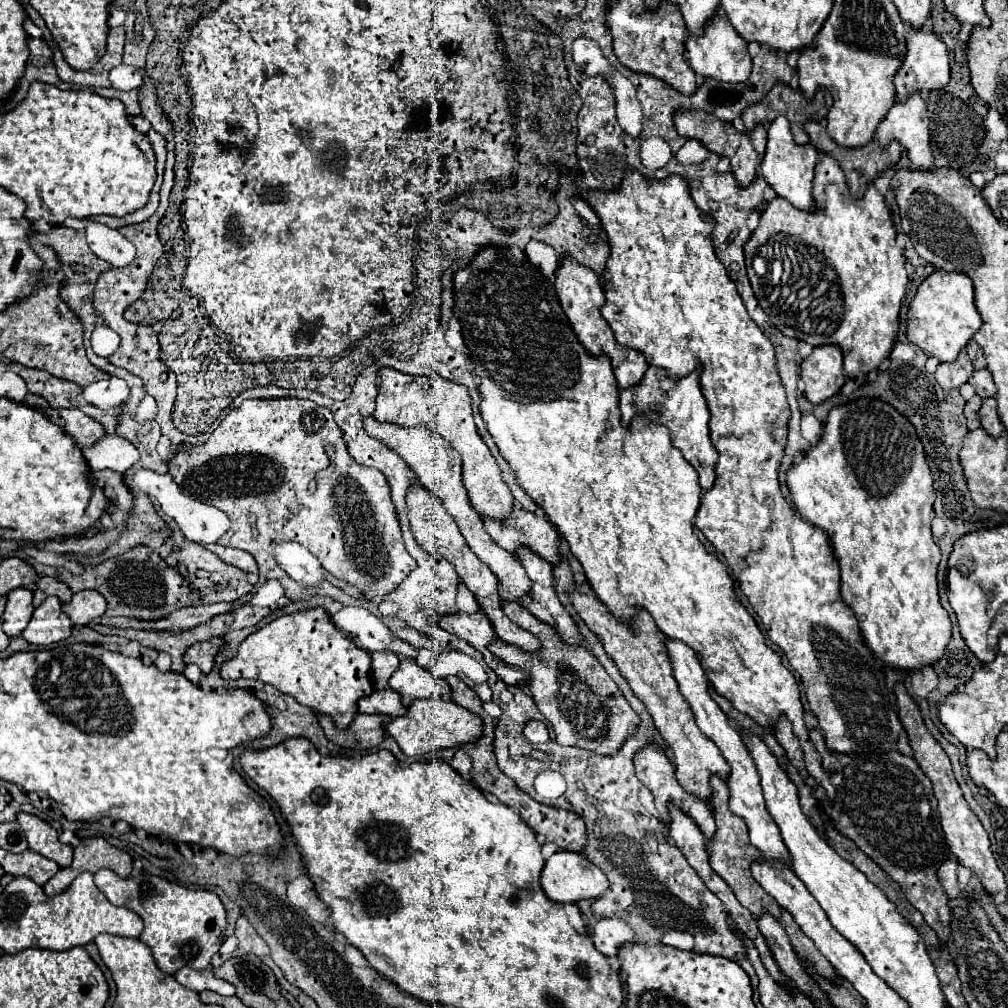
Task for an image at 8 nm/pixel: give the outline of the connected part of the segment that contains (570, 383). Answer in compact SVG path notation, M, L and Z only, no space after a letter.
M485 248L473 258L473 262L465 270L459 270L455 274L455 316L461 322L463 336L467 340L469 352L471 352L471 360L475 364L475 374L481 378L479 392L483 396L483 402L481 402L479 410L481 410L481 416L483 416L487 428L489 428L489 434L495 440L495 444L499 448L499 454L509 462L509 468L515 474L517 484L531 496L531 500L537 506L541 506L545 510L545 516L549 518L549 522L567 540L569 550L573 552L573 556L585 568L585 574L587 574L587 580L589 580L593 592L607 604L607 608L611 610L611 614L615 618L625 622L625 626L627 626L627 622L631 622L631 618L641 608L645 608L651 614L651 618L655 620L655 624L659 626L659 630L667 638L685 642L689 648L693 648L697 652L697 656L701 656L701 666L703 666L707 678L709 678L709 682L717 690L717 694L727 698L733 704L735 710L753 718L765 732L771 732L775 722L781 716L787 716L787 720L793 724L793 732L799 738L799 744L805 752L807 772L825 788L827 798L831 802L835 798L835 788L829 782L829 774L821 768L821 756L817 754L817 750L813 748L813 744L809 740L809 730L803 722L801 692L799 692L799 686L797 686L793 674L781 664L779 654L765 644L765 636L757 628L753 616L741 606L741 602L737 602L735 592L733 592L733 580L727 574L725 564L721 560L717 560L715 556L711 556L693 532L693 518L697 514L699 498L701 498L703 490L699 490L695 470L691 470L691 466L687 466L687 462L683 462L683 456L679 454L679 450L675 450L675 446L671 446L667 428L657 424L657 422L651 422L645 416L637 416L635 422L629 428L623 428L621 412L619 412L619 404L617 404L617 382L615 382L615 376L613 376L613 370L611 370L611 362L607 362L607 358L589 358L589 354L583 352L583 346L579 346L579 340L575 338L571 326L567 326L567 318L565 318L565 314L559 306L559 300L557 300L557 294L555 294L553 286L549 284L547 278L543 278L543 274L539 274L539 270L527 260L527 256L521 250L517 250L517 248L509 248L509 250Z

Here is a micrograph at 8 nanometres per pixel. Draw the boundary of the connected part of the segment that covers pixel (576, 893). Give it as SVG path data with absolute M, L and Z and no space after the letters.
M555 852L541 872L541 888L555 902L579 902L599 898L609 882L583 854Z

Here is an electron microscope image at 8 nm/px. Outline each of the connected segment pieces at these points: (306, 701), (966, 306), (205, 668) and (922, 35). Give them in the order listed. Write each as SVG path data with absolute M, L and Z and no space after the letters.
M323 608L287 614L247 636L233 660L221 668L223 680L251 678L275 686L317 714L331 716L341 730L357 716L357 700L373 692L371 658L329 622Z
M935 270L921 282L907 314L909 342L917 344L927 356L935 356L941 362L953 362L979 328L981 318L975 310L973 282L967 274Z
M213 638L207 642L195 644L195 646L191 646L191 650L187 650L183 660L185 660L185 664L197 664L203 674L209 674L213 670L215 656L223 646L225 646L223 638Z
M909 30L907 34L907 56L905 62L895 76L897 86L897 98L899 102L905 102L911 94L925 94L933 90L943 90L949 82L949 54L947 46L941 42L941 38L935 32L929 30Z

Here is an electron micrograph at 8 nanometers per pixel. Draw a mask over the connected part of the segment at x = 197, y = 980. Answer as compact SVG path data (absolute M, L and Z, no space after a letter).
M181 968L175 974L175 980L179 980L179 984L183 984L185 988L191 988L195 992L203 992L203 990L213 990L221 996L233 996L235 994L235 986L219 980L213 976L213 970L193 970L193 968Z

